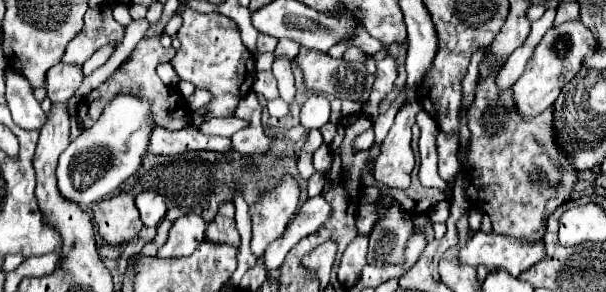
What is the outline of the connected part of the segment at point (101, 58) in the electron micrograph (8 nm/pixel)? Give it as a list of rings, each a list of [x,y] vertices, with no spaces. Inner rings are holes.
[[[113,43],[113,45],[105,45],[105,47],[101,47],[85,65],[83,65],[83,73],[85,75],[91,75],[95,69],[99,69],[101,65],[105,65],[107,63],[107,59],[113,55],[113,51],[115,51],[115,47],[117,47],[117,43]]]

